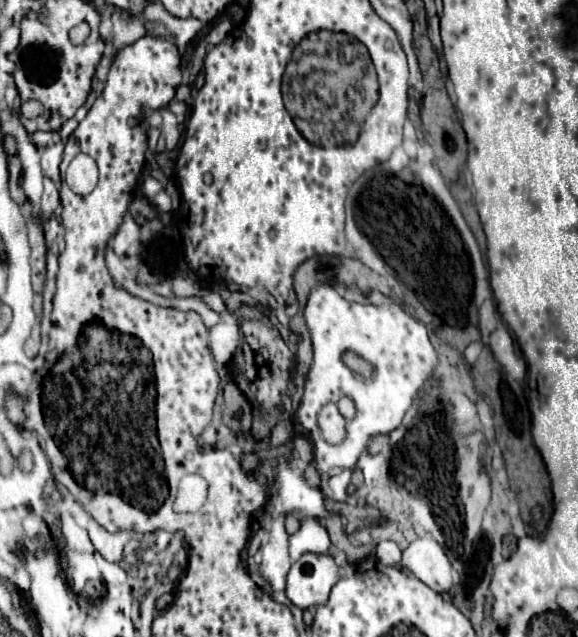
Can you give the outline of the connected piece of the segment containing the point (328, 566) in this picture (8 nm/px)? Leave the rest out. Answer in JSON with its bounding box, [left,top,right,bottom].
[287,554,339,608]

